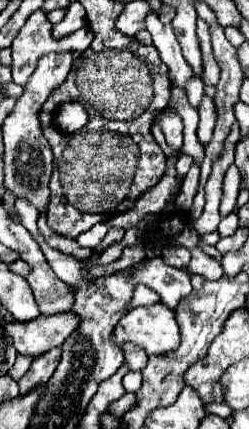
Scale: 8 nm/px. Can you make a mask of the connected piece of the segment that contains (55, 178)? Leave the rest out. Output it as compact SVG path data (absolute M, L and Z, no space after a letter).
M52 174L46 220L56 234L76 238L78 234L90 230L96 224L96 214L84 214L84 210L68 206L68 202L64 202L64 188L60 186L60 174Z

